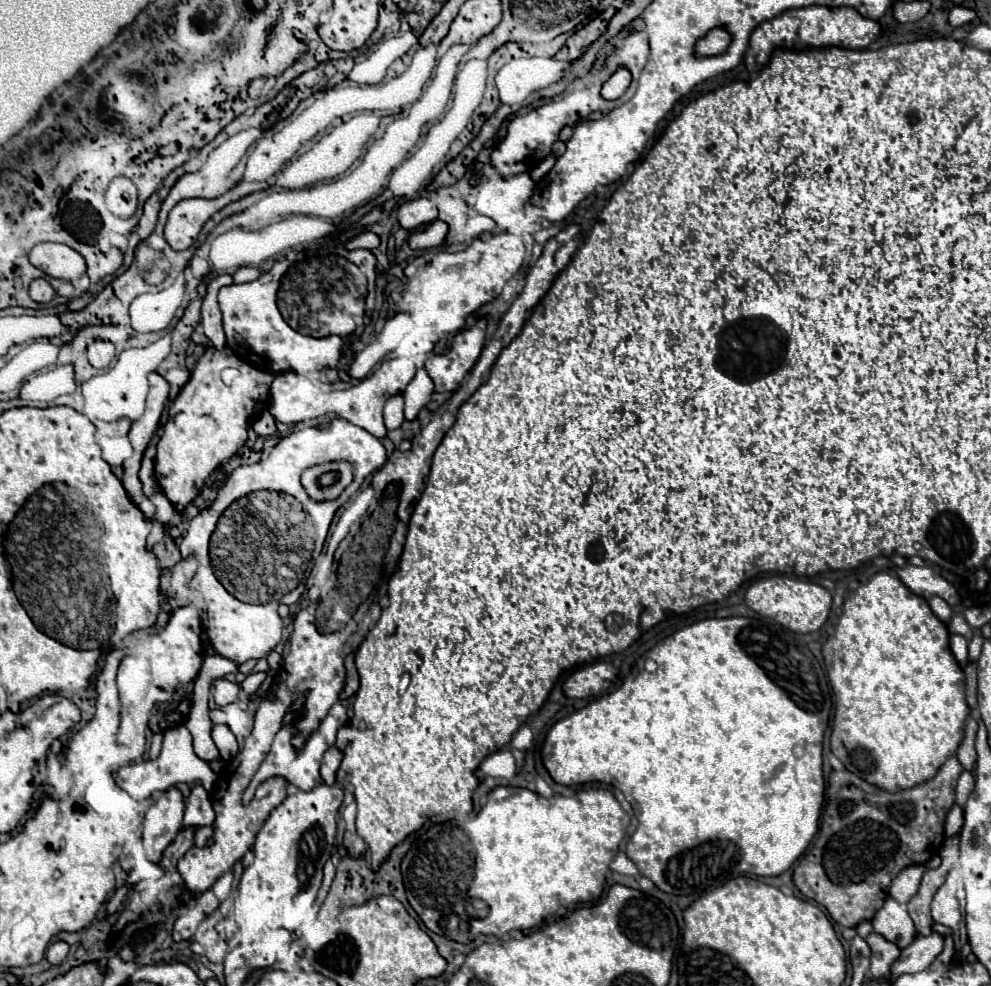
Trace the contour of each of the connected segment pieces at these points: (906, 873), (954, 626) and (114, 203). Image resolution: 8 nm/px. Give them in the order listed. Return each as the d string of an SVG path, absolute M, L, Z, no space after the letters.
M911 865L907 869L903 869L891 883L891 889L889 889L889 897L895 899L897 903L905 905L919 889L919 883L921 883L921 877L925 873L925 867L923 865Z
M962 614L954 615L948 624L949 631L952 634L960 634L970 640L973 636L973 632L970 626L965 622Z
M117 177L111 181L107 195L105 195L107 209L121 219L129 219L137 211L137 189L131 179Z

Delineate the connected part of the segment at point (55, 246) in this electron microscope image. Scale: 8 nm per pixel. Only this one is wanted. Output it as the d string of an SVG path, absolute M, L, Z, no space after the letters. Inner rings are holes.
M37 243L29 253L31 263L49 277L75 281L87 271L85 259L71 247L61 243Z

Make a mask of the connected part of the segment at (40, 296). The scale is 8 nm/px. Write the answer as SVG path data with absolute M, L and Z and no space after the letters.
M35 279L35 281L31 283L31 287L29 287L29 295L31 295L31 299L37 301L37 303L47 303L47 301L53 299L55 291L53 291L53 287L51 287L45 279Z

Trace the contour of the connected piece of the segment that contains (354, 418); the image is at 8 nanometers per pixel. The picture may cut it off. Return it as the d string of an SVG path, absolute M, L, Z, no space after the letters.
M387 359L381 363L381 367L373 375L365 377L365 381L345 389L345 391L325 393L325 409L323 409L323 401L321 401L321 413L335 413L335 415L347 419L349 423L353 423L381 439L387 435L387 429L383 425L383 405L391 395L397 395L407 387L407 383L415 377L415 371L417 371L417 367L411 359Z

